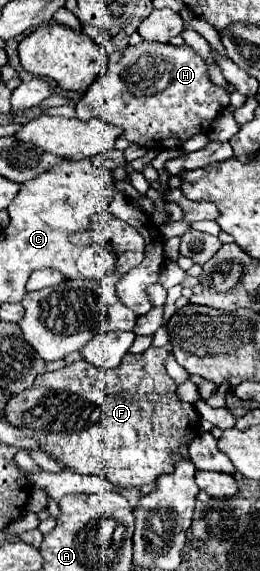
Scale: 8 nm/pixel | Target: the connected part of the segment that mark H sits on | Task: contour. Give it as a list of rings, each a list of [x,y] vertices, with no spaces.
[[[141,41],[139,45],[129,45],[109,55],[107,71],[83,93],[81,101],[75,107],[75,115],[79,119],[103,119],[111,125],[123,127],[123,137],[129,143],[137,143],[147,149],[173,149],[181,147],[197,133],[207,133],[219,111],[223,111],[227,105],[229,93],[211,83],[211,79],[207,77],[205,61],[189,45],[175,47],[169,43],[163,45]]]

